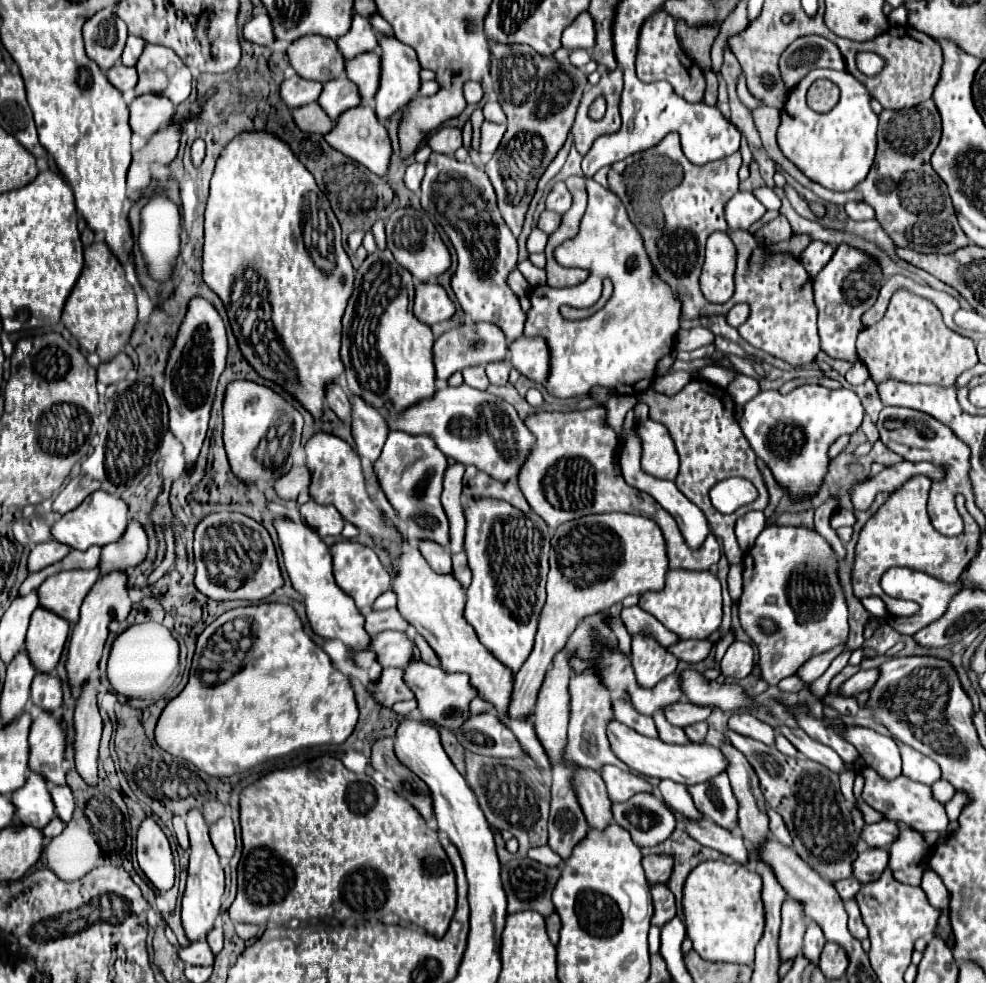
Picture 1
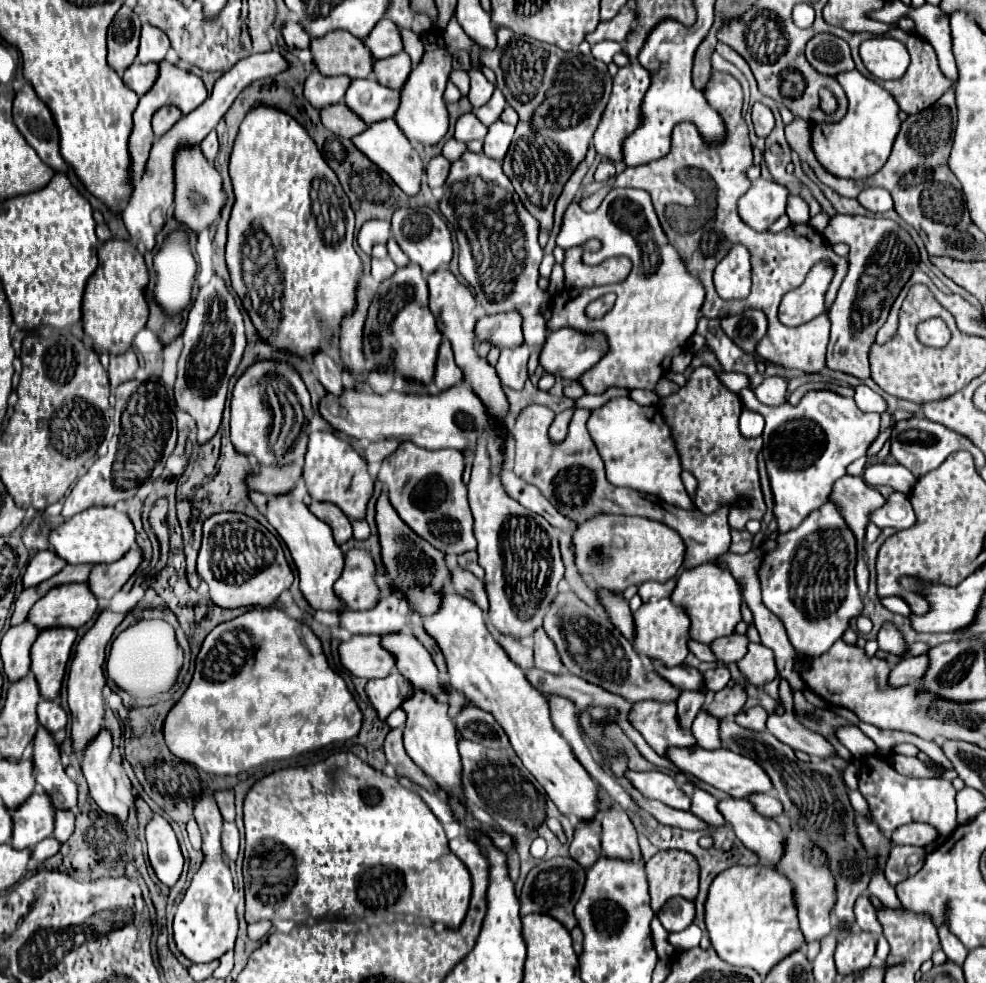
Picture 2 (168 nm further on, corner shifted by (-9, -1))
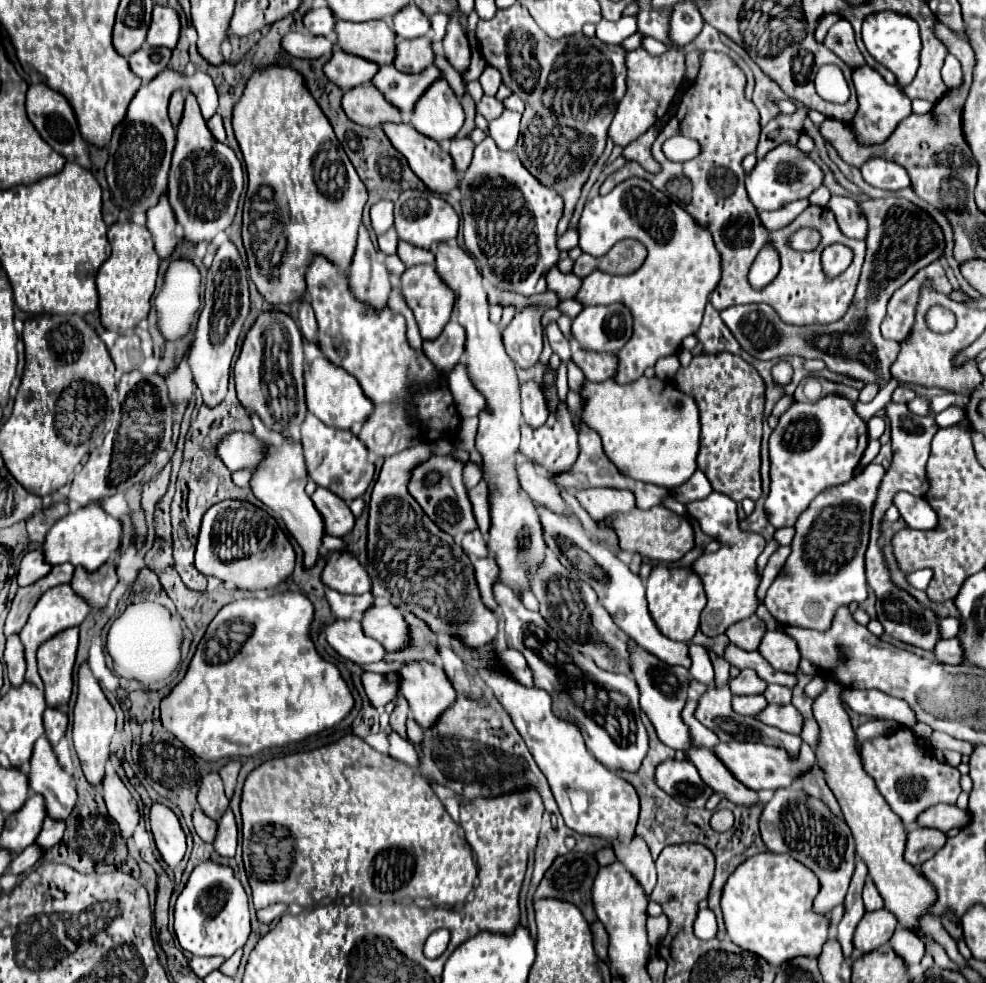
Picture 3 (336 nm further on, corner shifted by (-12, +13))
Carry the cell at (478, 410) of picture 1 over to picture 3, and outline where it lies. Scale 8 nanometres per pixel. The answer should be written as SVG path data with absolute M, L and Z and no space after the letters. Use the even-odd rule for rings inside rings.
M319 356L307 364L305 402L307 402L307 410L311 414L315 414L327 426L341 428L341 430L349 430L351 424L363 422L365 416L369 416L369 412L373 412L373 404L371 404L371 400L365 398L357 380L351 374L347 374L343 368L337 368L335 364L325 360L323 356Z

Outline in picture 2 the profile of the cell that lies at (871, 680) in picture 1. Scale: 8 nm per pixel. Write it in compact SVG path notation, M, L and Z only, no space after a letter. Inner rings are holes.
M906 656L900 658L900 662L892 668L888 676L890 686L906 686L914 684L916 678L922 676L922 670L926 670L926 656Z

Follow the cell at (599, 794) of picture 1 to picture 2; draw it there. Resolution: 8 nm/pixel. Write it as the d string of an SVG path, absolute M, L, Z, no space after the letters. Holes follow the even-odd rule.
M612 804L602 816L602 850L614 858L640 858L636 830L628 814Z

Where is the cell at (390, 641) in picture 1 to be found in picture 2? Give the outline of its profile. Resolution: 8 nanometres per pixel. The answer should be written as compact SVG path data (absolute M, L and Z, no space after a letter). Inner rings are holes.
M356 634L340 644L340 660L354 676L386 678L396 668L396 658L382 646L382 636Z

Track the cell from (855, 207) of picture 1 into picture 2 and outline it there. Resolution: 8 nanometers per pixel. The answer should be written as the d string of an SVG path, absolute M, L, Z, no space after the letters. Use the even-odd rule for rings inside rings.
M866 188L866 190L858 196L858 202L860 202L866 210L870 210L870 212L874 212L874 214L882 214L882 212L892 210L892 198L890 198L890 194L888 194L886 190L882 190L882 188Z

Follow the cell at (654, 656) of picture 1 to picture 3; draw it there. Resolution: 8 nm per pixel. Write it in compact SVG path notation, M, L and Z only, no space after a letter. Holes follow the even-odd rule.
M659 564L651 570L651 576L647 578L645 588L647 588L649 612L653 612L653 620L657 628L671 640L689 642L699 628L699 616L707 602L699 574L691 566L671 568L667 564Z

